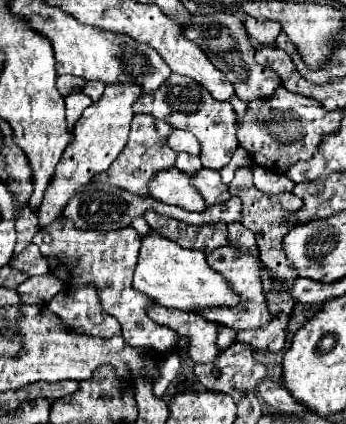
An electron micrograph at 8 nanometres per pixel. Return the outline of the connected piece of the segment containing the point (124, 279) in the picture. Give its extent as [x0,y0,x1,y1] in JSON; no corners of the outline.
[34,219,176,351]

